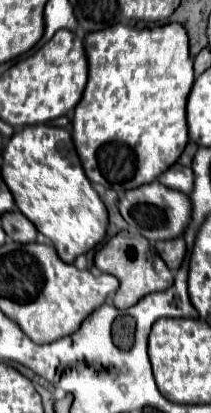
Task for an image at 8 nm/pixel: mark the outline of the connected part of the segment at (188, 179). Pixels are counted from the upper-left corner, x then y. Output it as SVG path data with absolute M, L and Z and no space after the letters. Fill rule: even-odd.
M175 163L173 167L169 167L161 177L159 181L171 189L177 189L177 191L183 191L183 193L189 193L193 191L193 171L191 167L183 167L179 163Z

